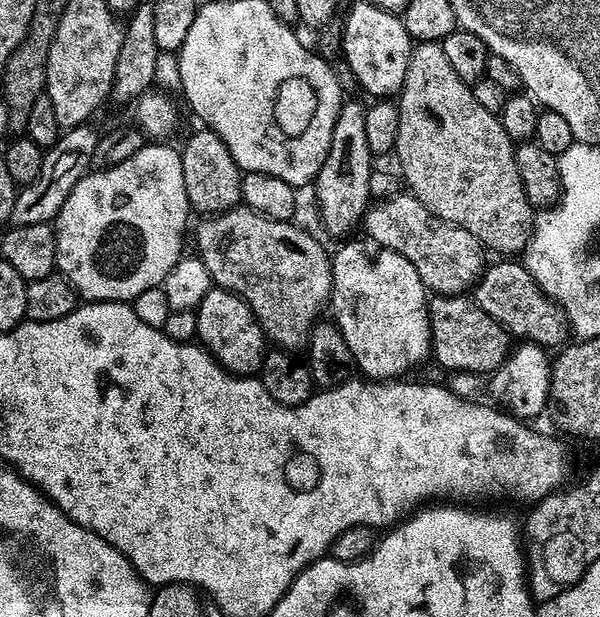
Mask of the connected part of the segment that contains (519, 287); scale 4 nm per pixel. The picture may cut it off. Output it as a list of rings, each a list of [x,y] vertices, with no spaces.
[[[523,262],[485,266],[480,278],[474,284],[474,298],[482,310],[490,313],[494,321],[498,321],[507,329],[509,336],[516,338],[517,335],[520,338],[517,340],[553,349],[552,347],[559,348],[565,342],[564,334],[569,334],[568,316],[560,310],[557,303],[553,303],[545,295],[534,281],[532,274],[524,268]]]

